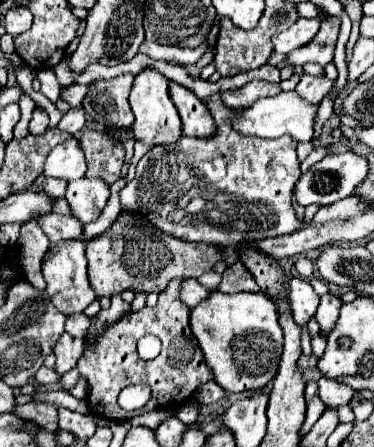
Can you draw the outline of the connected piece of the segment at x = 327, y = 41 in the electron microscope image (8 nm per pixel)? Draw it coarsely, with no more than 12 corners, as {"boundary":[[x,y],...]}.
{"boundary":[[325,17],[307,47],[285,55],[285,65],[303,67],[333,59],[339,25]]}

